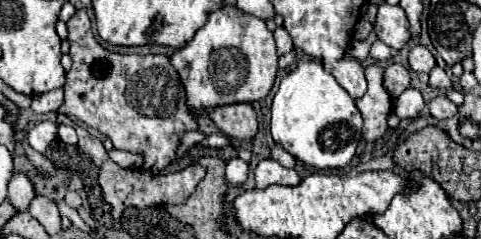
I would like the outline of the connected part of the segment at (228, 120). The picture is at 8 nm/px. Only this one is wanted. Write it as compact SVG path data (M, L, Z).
M231 104L209 112L215 126L227 136L241 142L251 142L257 134L257 116L251 104Z

